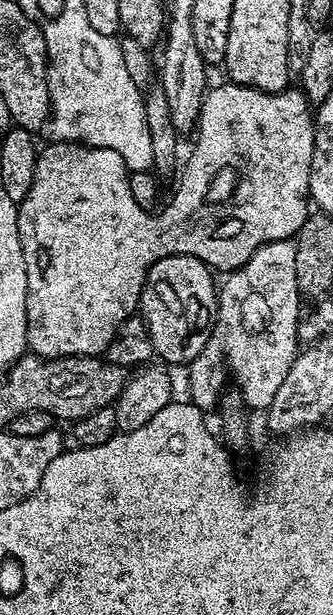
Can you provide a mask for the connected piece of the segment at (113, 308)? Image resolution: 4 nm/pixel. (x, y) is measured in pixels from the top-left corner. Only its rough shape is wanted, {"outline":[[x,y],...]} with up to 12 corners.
{"outline":[[298,88],[202,100],[156,222],[112,148],[42,146],[26,345],[101,355],[159,256],[239,270],[312,213]]}

